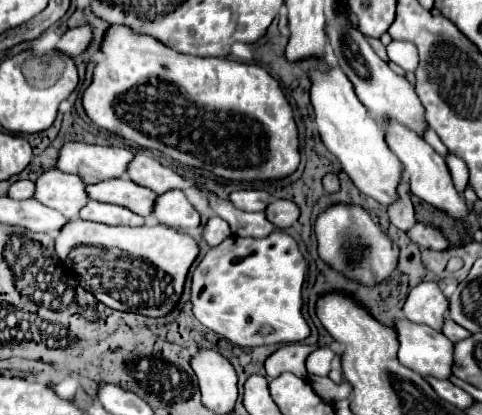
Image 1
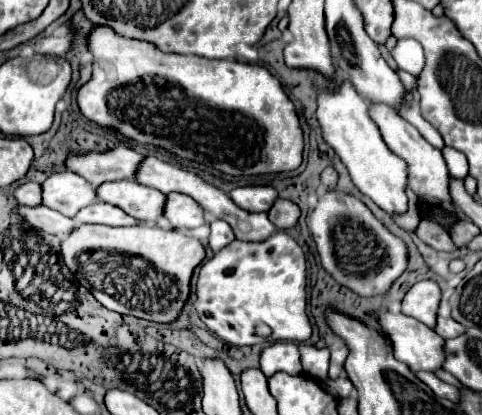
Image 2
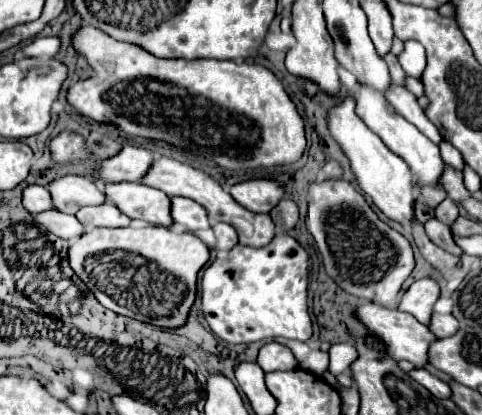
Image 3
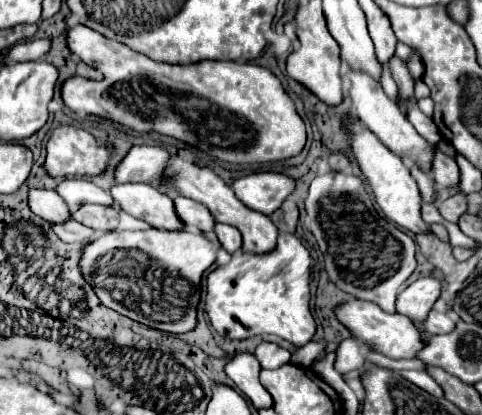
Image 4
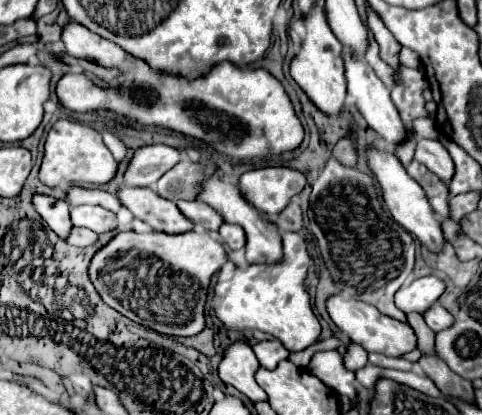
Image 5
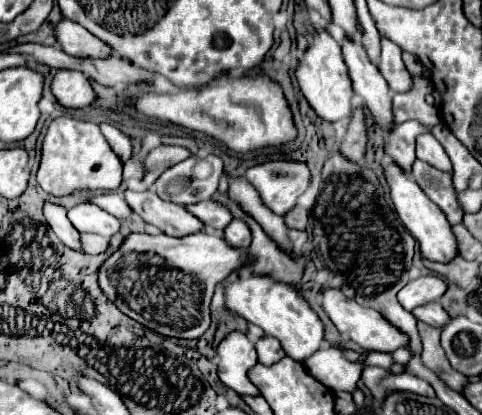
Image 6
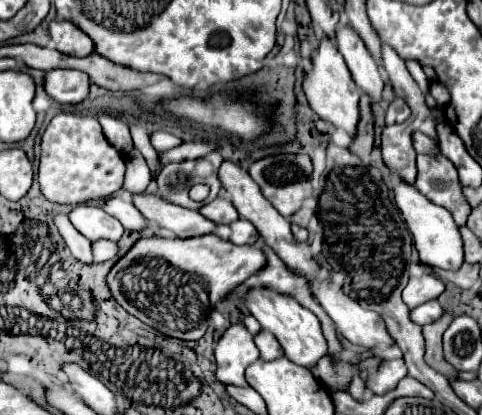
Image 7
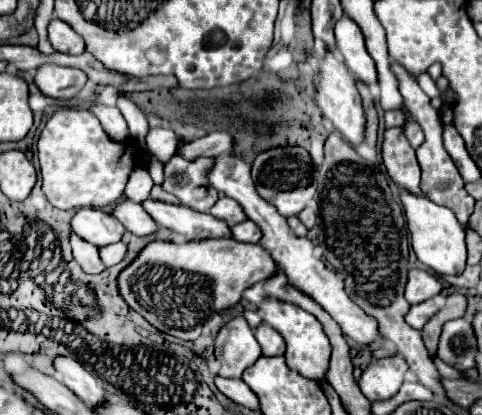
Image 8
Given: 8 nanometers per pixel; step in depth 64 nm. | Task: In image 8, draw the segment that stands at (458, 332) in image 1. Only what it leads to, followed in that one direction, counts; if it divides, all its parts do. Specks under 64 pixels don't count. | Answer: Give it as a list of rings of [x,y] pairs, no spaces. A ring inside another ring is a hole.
[[[426,300],[426,302],[420,302],[416,306],[410,308],[410,312],[406,314],[406,322],[412,326],[412,328],[418,328],[422,330],[422,326],[438,312],[440,308],[436,306],[434,300]]]

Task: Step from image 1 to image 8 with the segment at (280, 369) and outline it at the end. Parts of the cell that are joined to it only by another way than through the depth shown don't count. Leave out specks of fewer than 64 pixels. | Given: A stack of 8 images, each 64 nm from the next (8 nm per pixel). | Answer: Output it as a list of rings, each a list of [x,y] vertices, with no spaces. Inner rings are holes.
[[[260,324],[260,326],[254,330],[254,336],[256,336],[256,340],[258,340],[264,356],[280,356],[280,354],[284,354],[286,346],[284,346],[282,336],[280,336],[276,330],[272,330],[270,326]]]

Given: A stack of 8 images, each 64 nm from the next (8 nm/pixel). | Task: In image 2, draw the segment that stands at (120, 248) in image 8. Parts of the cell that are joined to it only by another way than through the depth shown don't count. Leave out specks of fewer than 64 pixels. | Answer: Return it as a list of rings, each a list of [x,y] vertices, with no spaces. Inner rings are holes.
[[[16,206],[14,214],[22,216],[22,220],[36,232],[48,232],[48,234],[68,234],[68,230],[76,228],[74,220],[62,216],[56,210],[50,210],[46,206],[38,208],[26,208],[26,206]]]

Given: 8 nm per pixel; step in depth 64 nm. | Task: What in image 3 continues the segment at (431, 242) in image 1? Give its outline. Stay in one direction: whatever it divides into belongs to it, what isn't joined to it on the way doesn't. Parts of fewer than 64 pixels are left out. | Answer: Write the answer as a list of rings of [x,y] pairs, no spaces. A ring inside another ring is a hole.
[[[430,218],[430,220],[424,224],[424,230],[426,230],[428,238],[430,238],[436,246],[440,246],[442,250],[446,250],[446,252],[450,252],[450,254],[456,254],[456,256],[462,254],[462,250],[456,246],[456,242],[454,242],[454,238],[452,238],[448,226],[442,224],[440,220]]]

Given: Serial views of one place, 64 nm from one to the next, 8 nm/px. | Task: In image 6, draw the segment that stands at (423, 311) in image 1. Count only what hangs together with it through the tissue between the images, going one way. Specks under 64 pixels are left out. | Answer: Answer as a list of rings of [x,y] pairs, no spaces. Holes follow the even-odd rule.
[[[420,276],[412,282],[408,282],[400,292],[398,292],[398,302],[402,304],[404,310],[412,312],[414,308],[438,300],[446,292],[446,282],[438,276]]]

